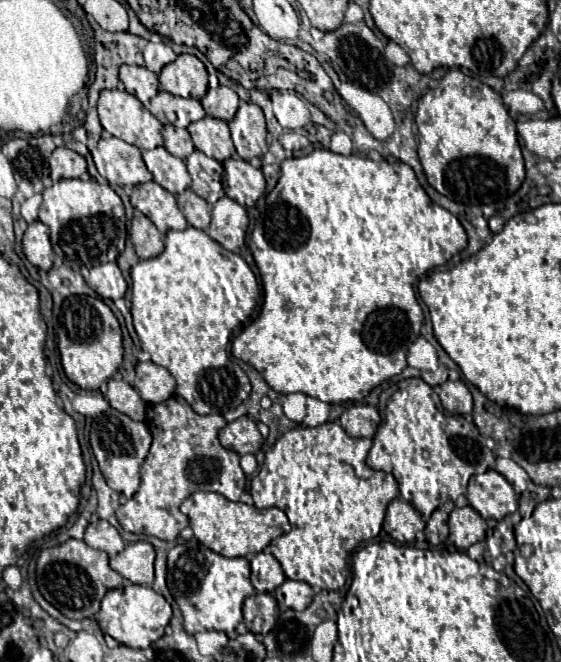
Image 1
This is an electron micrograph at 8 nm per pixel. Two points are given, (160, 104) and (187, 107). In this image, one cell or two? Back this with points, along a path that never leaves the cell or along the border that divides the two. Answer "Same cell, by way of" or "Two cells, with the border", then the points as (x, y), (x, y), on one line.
Same cell, by way of (173, 105)

